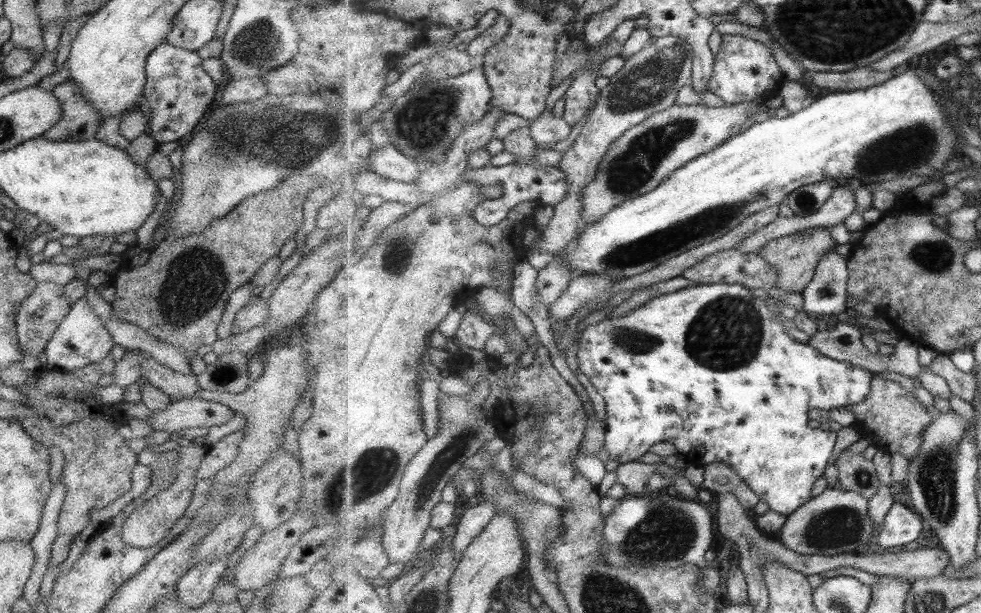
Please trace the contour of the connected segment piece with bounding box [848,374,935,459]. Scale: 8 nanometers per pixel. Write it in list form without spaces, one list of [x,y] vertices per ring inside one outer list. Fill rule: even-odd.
[[[876,374],[873,381],[873,390],[869,394],[867,401],[856,404],[848,408],[856,414],[857,420],[853,426],[857,427],[862,436],[874,438],[875,442],[880,442],[881,450],[886,450],[891,454],[904,454],[906,458],[916,458],[920,454],[920,448],[924,444],[924,432],[932,424],[930,410],[914,393],[908,392],[900,382],[888,380],[884,376]]]

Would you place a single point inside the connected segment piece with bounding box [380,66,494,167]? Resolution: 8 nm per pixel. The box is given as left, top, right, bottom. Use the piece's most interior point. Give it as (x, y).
(424, 123)

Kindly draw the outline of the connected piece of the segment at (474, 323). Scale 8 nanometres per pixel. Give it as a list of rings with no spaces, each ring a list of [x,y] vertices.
[[[468,311],[456,333],[456,338],[464,345],[481,351],[486,348],[488,340],[497,335],[497,330],[499,328],[495,324],[487,322],[476,311]]]

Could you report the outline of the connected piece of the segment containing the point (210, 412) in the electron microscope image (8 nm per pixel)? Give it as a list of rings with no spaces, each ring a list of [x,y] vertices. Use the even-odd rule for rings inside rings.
[[[186,398],[173,400],[165,410],[152,412],[145,421],[154,430],[173,433],[182,429],[198,428],[198,426],[219,428],[235,414],[236,412],[220,402]]]

